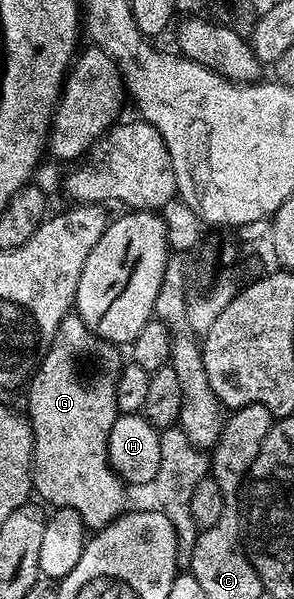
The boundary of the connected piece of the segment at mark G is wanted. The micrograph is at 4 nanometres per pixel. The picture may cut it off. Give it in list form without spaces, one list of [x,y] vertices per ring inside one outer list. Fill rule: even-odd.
[[[69,314],[57,326],[57,334],[26,389],[25,412],[33,438],[31,487],[34,495],[39,495],[44,505],[77,510],[84,525],[91,530],[109,526],[128,507],[128,489],[122,477],[111,468],[107,453],[110,431],[121,415],[117,406],[117,382],[125,356],[119,352],[122,351],[116,345],[93,334],[78,314]]]

